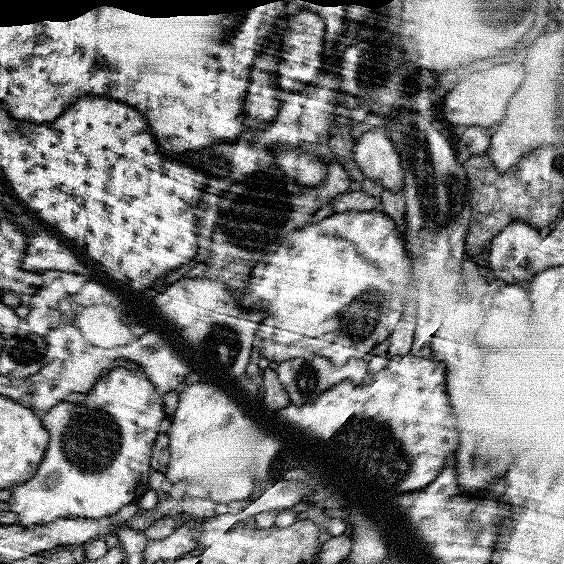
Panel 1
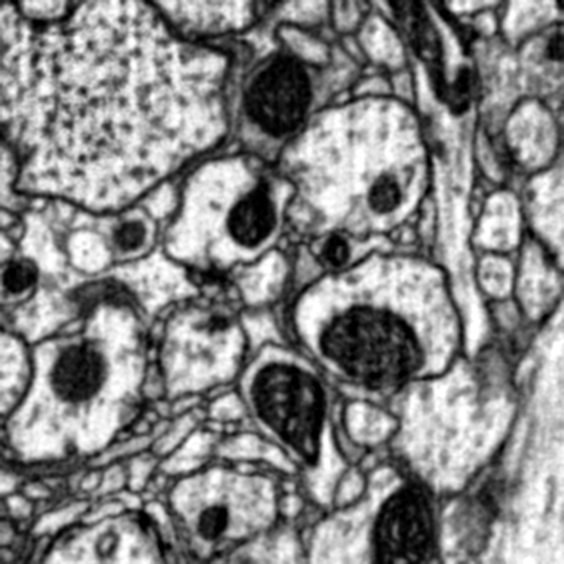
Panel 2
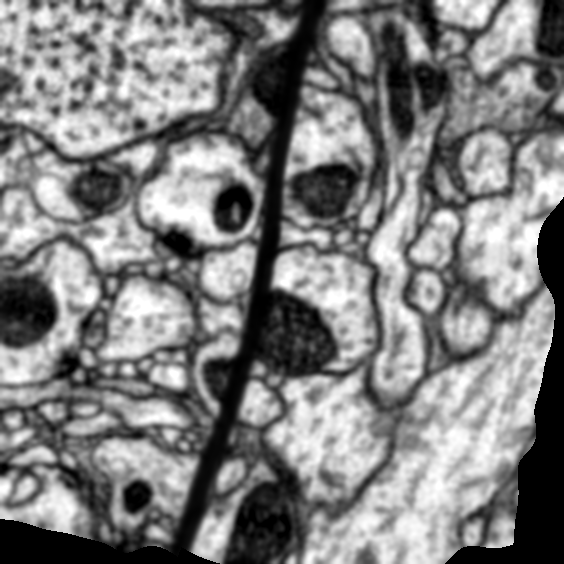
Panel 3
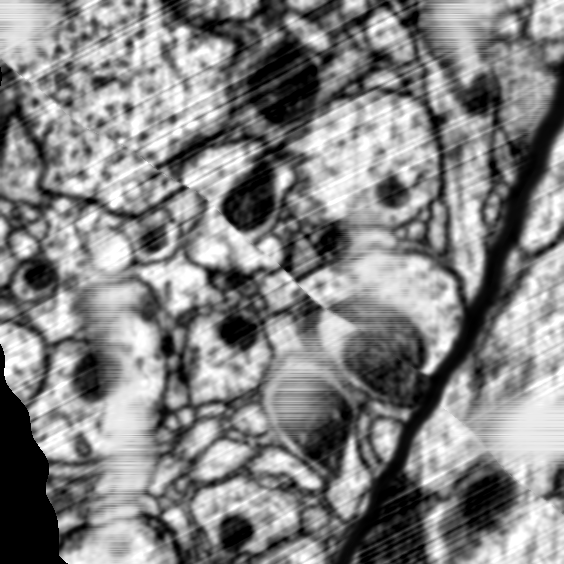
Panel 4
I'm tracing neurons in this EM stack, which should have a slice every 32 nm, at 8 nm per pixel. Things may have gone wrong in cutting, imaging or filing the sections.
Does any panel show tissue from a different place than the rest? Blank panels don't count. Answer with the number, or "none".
none

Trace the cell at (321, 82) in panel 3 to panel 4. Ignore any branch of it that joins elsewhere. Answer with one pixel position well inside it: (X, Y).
(382, 79)

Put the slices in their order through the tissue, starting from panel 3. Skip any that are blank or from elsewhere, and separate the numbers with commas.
3, 1, 2, 4

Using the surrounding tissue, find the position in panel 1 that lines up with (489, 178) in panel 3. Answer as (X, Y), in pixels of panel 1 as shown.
(551, 252)

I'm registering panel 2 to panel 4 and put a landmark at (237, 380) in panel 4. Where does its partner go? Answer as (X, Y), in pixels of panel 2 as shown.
(213, 369)

